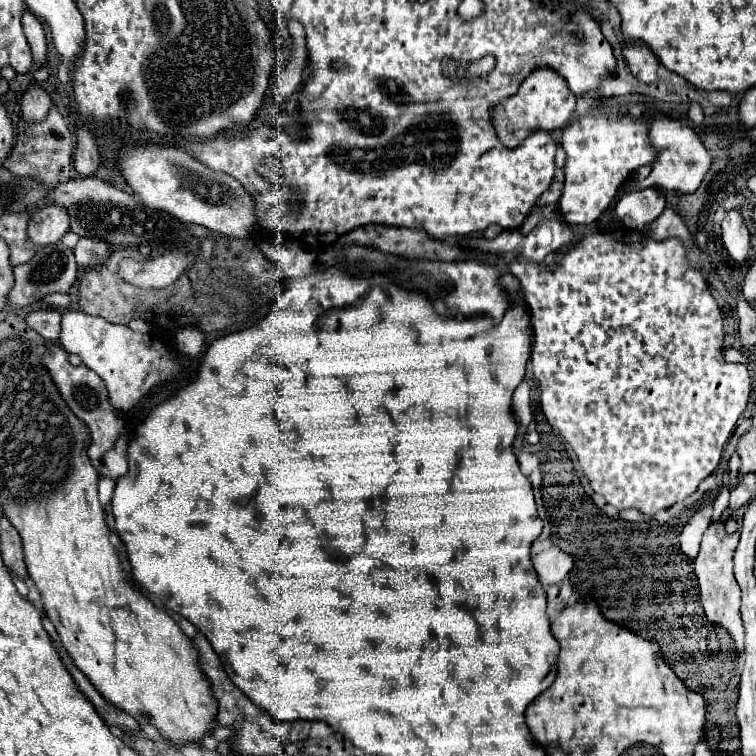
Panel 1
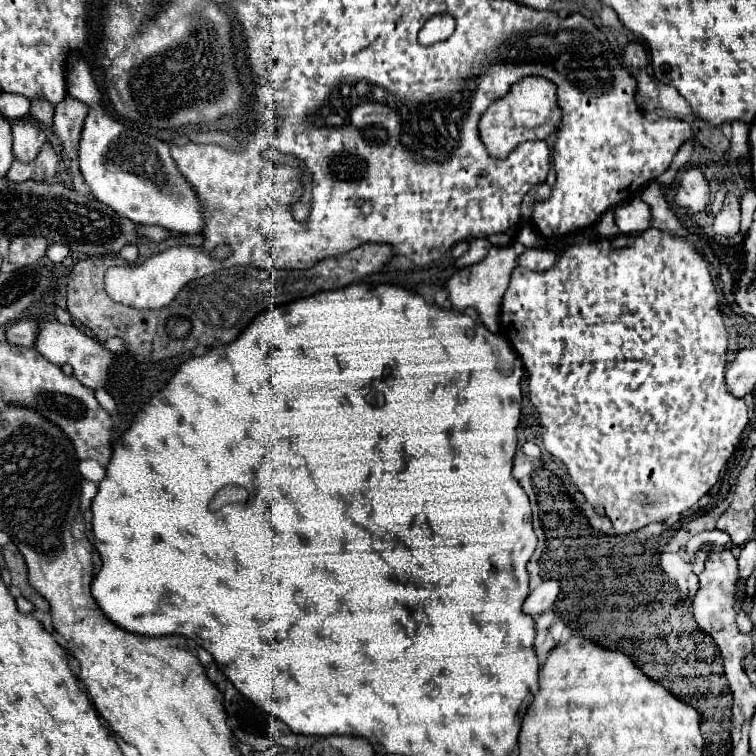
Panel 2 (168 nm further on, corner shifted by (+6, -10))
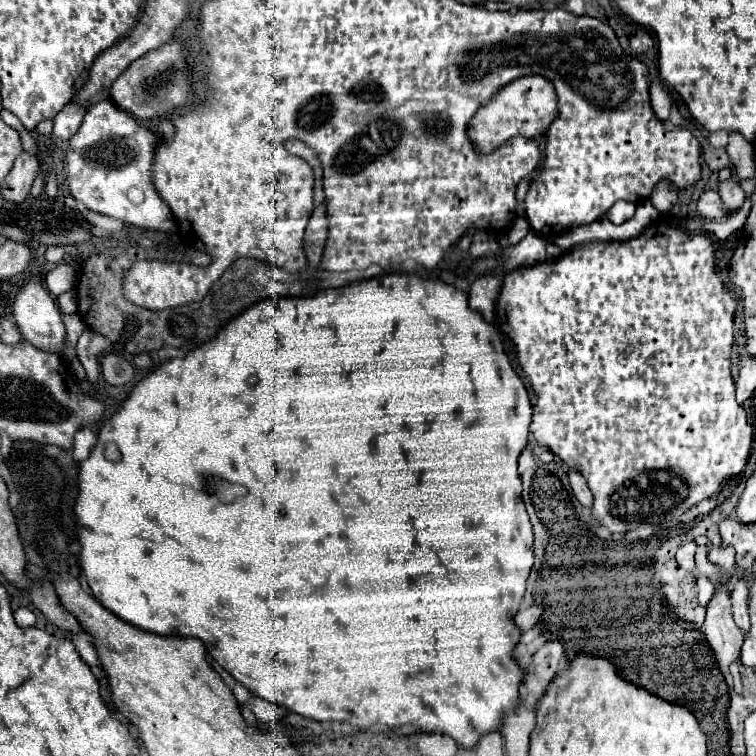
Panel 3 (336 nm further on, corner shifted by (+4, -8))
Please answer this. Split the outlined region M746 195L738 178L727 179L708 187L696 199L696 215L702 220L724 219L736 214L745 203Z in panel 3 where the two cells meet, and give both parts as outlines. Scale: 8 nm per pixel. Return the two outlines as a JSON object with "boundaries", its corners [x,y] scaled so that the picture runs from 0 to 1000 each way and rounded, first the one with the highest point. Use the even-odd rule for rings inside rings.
{"boundaries":[[[[970,234],[962,239],[954,239],[947,243],[946,250],[960,276],[960,287],[974,283],[985,269],[987,258],[976,235]]],[[[937,247],[926,257],[921,269],[921,284],[929,291],[958,290],[962,280],[946,247]]]]}

